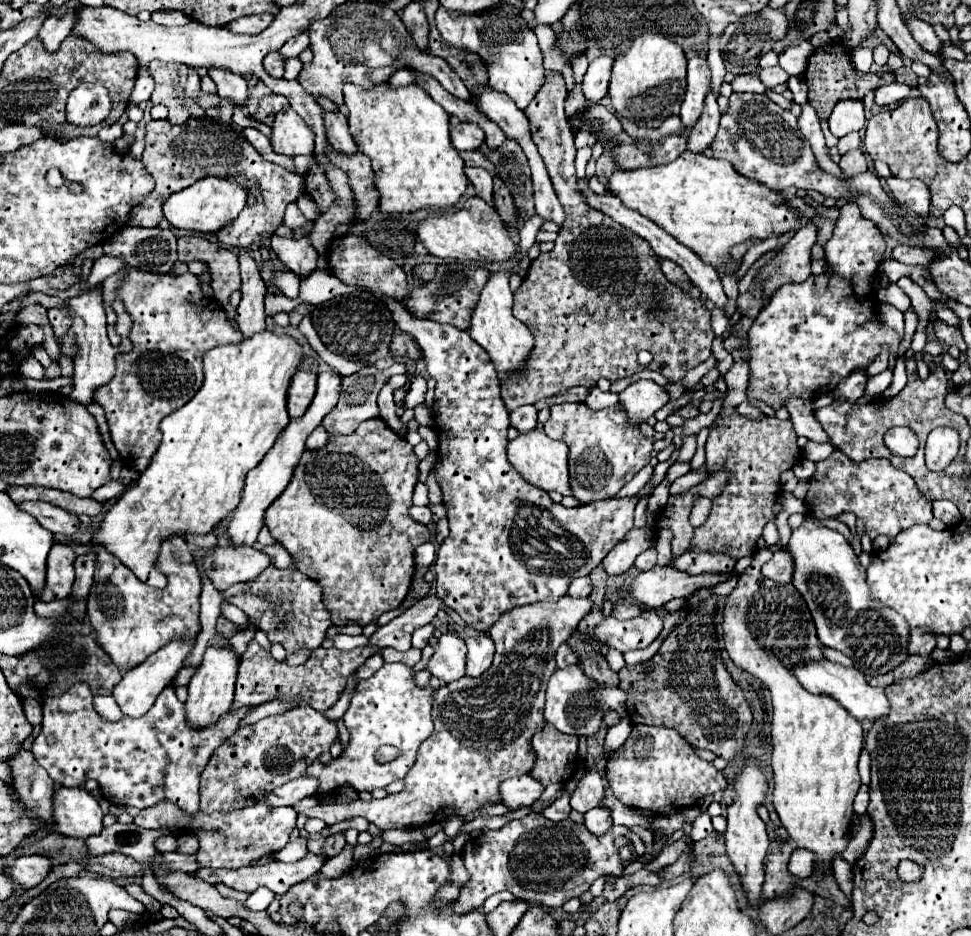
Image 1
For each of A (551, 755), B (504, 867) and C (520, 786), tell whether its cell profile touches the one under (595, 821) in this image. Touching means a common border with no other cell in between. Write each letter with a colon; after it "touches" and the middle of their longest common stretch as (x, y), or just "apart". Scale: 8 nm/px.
A: apart
B: touches (593, 833)
C: apart

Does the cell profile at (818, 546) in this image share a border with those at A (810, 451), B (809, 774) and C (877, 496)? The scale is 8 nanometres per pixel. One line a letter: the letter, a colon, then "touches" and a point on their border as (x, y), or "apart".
A: apart
B: touches (808, 609)
C: touches (815, 515)

